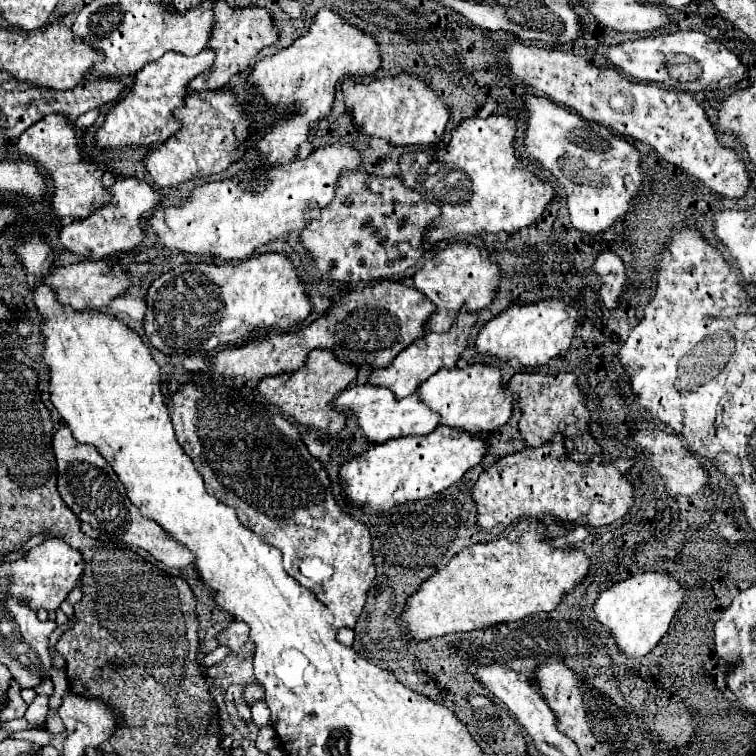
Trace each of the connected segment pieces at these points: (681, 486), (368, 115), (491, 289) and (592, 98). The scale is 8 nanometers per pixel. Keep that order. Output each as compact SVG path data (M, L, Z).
M662 429L638 431L638 433L634 433L634 443L640 445L648 453L652 465L660 471L660 477L670 495L696 495L698 491L702 491L704 487L710 485L710 475L708 475L706 467L686 449L686 443L678 435L666 433Z
M408 73L374 79L368 85L346 85L346 107L362 133L370 137L382 137L392 145L408 147L426 147L438 143L450 119L450 107L420 77Z
M456 241L444 251L434 255L420 271L414 275L414 285L436 305L436 313L428 319L428 331L442 333L452 327L460 307L466 303L468 311L480 311L490 305L498 293L502 271L494 261L488 261L480 255L480 249L474 243Z
M522 41L512 43L498 57L504 65L512 67L512 75L520 83L532 87L534 91L546 93L548 99L576 111L586 121L596 121L618 131L620 135L652 145L664 161L686 167L686 173L692 173L718 195L732 199L746 195L750 187L750 171L734 149L718 141L702 105L688 93L638 83L622 77L614 69L596 67L584 57L564 53L560 49L528 47Z

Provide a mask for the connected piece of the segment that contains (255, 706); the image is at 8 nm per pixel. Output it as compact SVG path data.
M263 700L254 701L250 705L250 711L252 711L252 721L262 729L266 725L270 725L270 717L268 717L268 707L264 705Z

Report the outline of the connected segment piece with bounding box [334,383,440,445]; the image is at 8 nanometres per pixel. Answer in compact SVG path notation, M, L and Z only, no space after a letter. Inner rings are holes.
M368 383L352 385L352 387L344 389L336 397L334 405L342 411L352 411L358 417L358 425L362 427L366 439L374 445L384 443L388 439L396 439L396 437L428 435L440 425L440 415L434 413L432 409L428 409L428 405L422 403L416 393L408 395L404 399L396 399L396 395L390 389L368 385Z

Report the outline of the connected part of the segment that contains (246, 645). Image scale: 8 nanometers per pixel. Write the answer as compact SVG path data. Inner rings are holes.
M234 621L228 629L218 633L218 641L220 645L228 645L232 653L240 655L250 655L250 651L254 649L254 643L248 639L248 625L242 621Z

